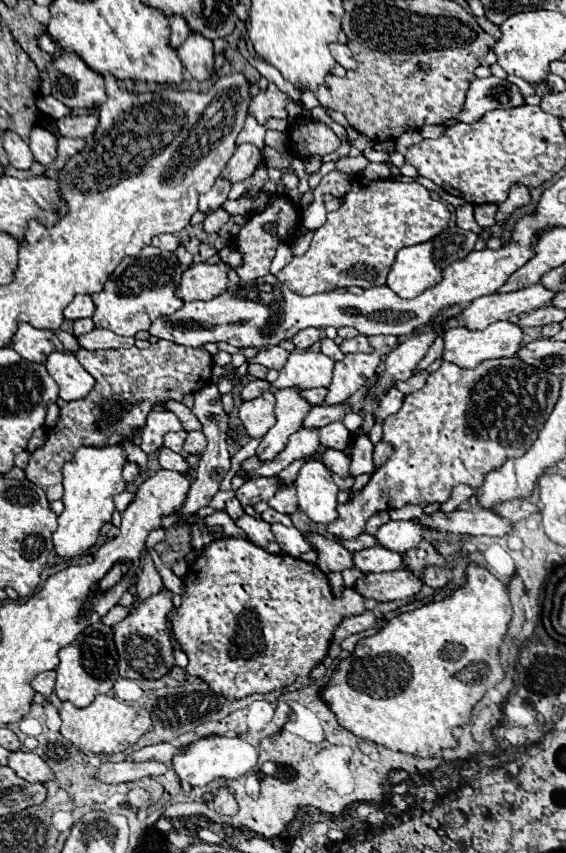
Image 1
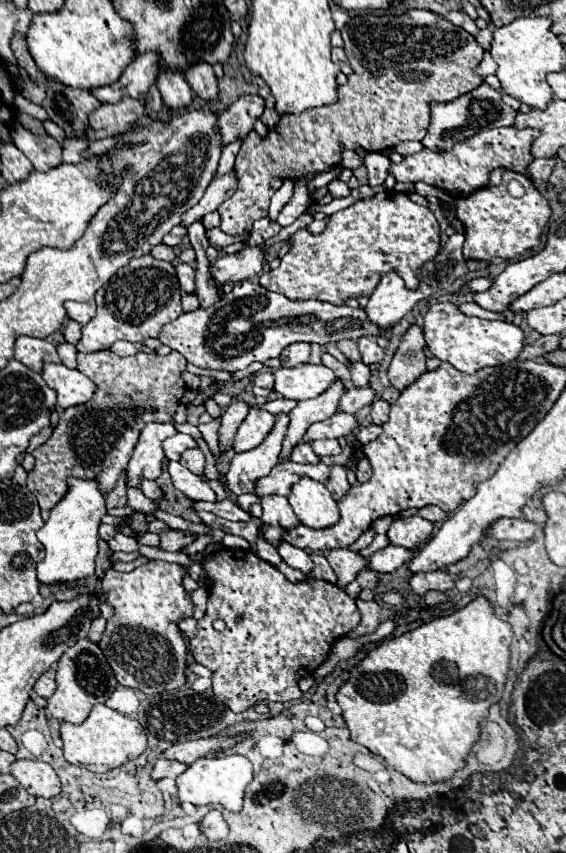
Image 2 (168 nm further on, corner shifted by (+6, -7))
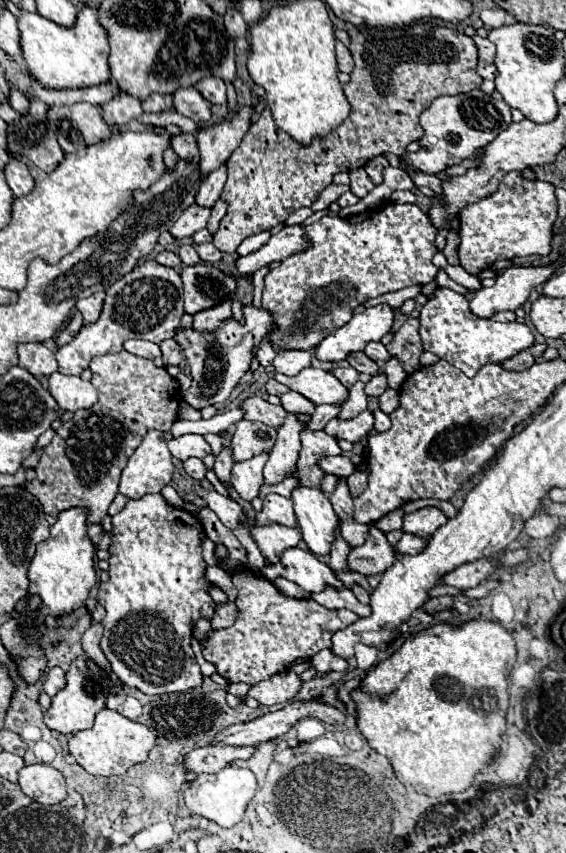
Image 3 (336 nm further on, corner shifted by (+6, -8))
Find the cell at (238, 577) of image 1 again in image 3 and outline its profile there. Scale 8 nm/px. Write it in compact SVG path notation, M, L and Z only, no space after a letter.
M233 572L233 584L239 590L239 616L235 624L225 630L211 630L209 638L201 644L203 656L213 662L219 674L229 682L247 682L253 686L277 672L283 672L293 660L311 658L319 650L331 648L331 636L359 620L351 610L327 610L311 598L287 598L257 572Z

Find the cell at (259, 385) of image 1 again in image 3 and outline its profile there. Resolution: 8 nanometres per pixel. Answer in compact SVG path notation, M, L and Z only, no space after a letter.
M227 434L227 436L223 438L223 450L221 450L221 454L215 458L215 468L213 468L215 474L217 474L217 478L219 478L223 484L229 484L229 480L231 480L231 466L233 466L229 442L231 442L231 434Z

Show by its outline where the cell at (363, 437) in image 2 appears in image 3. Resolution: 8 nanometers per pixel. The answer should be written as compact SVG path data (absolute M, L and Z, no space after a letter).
M375 410L373 416L375 416L375 430L377 430L377 432L385 432L385 430L391 428L391 418L389 418L389 414L385 414L385 412L381 412L381 410Z

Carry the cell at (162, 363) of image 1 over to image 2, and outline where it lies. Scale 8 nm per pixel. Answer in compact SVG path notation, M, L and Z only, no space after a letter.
M97 351L97 353L77 353L77 369L85 373L95 383L95 393L91 401L79 407L69 407L61 413L59 425L53 429L51 437L33 451L35 467L27 473L27 487L37 497L41 509L53 509L61 497L67 491L67 477L85 477L85 479L97 479L103 493L109 493L119 473L127 467L129 457L137 445L137 437L141 431L141 423L157 421L165 423L171 421L175 415L175 409L181 401L181 397L187 391L187 385L183 381L183 371L187 369L187 361L177 351L171 351L169 355L157 355L157 353L137 353L133 357L117 357L111 351Z

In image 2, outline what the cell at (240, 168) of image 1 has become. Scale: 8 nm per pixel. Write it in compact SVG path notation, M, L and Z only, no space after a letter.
M231 169L227 175L219 175L211 181L211 185L207 187L205 195L201 197L201 201L191 207L185 217L183 217L183 225L191 225L193 221L201 219L203 215L215 211L225 199L229 199L235 193L237 187L237 179L235 179L235 169Z

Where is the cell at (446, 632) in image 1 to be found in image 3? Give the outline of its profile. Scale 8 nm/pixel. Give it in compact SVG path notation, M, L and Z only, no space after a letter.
M471 620L459 628L449 624L431 626L407 638L393 656L379 662L361 680L359 690L369 700L357 700L357 692L353 692L353 700L357 702L357 728L373 750L389 758L395 776L403 784L411 784L417 792L433 798L463 792L499 750L509 710L507 674L515 658L515 640L497 622Z

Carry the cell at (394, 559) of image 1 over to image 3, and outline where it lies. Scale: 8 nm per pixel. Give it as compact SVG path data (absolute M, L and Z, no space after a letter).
M405 532L403 538L399 540L399 544L395 546L395 550L399 554L419 554L423 548L427 546L427 540L421 536L415 536L411 532Z

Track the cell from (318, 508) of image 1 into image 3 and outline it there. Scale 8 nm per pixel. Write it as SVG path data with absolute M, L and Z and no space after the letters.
M295 488L291 498L303 542L313 554L327 556L339 524L329 498L317 488Z

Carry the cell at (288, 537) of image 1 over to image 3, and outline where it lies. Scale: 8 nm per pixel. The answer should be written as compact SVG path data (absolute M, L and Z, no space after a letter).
M287 548L277 564L263 566L259 574L271 582L283 576L311 594L321 592L325 586L345 588L343 582L335 576L335 572L327 564L323 564L309 550L301 550L301 548Z

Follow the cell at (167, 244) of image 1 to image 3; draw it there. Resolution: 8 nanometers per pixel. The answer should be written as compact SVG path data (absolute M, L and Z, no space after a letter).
M169 250L159 252L155 260L157 260L159 264L163 264L163 266L169 266L169 268L179 268L179 266L181 266L181 258L179 258L175 252L169 252Z

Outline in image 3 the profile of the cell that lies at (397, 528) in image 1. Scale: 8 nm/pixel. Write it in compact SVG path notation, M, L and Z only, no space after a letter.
M425 506L413 514L405 514L403 518L403 532L411 532L423 538L429 538L439 526L447 522L447 516L435 508L435 506Z

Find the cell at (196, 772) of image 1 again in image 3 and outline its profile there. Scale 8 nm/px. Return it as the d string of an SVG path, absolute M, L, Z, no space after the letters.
M227 766L217 774L199 774L183 794L185 794L185 804L193 814L219 824L221 828L231 828L239 820L243 820L243 812L249 800L253 798L255 790L257 790L257 778L251 770Z

